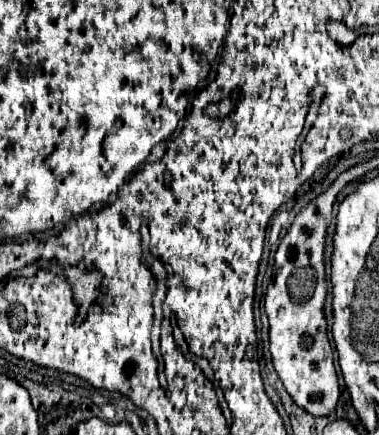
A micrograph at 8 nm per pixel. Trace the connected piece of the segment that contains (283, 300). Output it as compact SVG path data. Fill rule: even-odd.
M342 172L328 190L318 194L312 202L308 202L290 224L286 236L282 238L276 254L274 254L274 270L272 280L266 288L266 314L270 322L270 354L274 370L284 384L286 392L292 396L292 400L304 408L310 416L328 416L338 402L340 390L338 390L338 376L334 370L332 360L332 346L328 342L326 332L326 318L324 318L324 298L326 298L326 278L324 278L324 238L326 238L326 226L332 218L332 204L338 196L338 192L346 186L346 172Z

